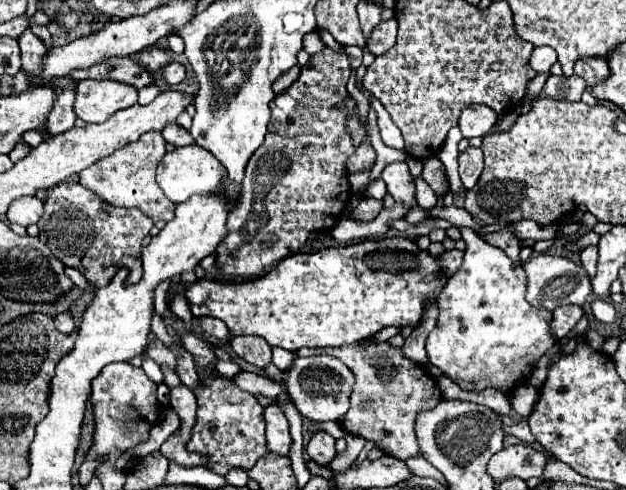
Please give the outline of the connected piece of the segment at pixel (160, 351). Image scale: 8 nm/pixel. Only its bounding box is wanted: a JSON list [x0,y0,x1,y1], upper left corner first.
[146,340,176,368]

